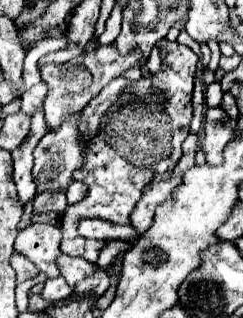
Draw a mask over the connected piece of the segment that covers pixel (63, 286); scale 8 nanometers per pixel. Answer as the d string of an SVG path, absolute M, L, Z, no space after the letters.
M58 276L58 278L54 278L54 280L46 280L42 292L44 292L44 298L46 298L46 300L56 302L56 300L68 298L74 290L66 284L66 280L64 280L62 276Z

